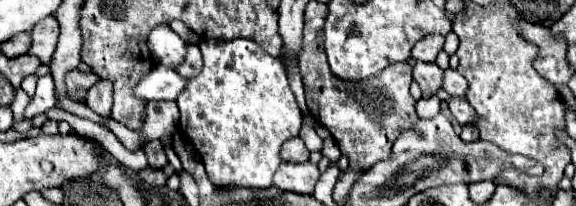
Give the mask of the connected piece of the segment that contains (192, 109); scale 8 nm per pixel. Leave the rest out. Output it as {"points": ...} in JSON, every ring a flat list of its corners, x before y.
{"points":[[250,39,232,41,200,41,204,55,204,69,198,77,188,79,186,89,176,99,180,107,180,131,192,141,198,151,210,181,218,187,272,187,272,177,280,165,280,147,284,141,298,135,302,125,302,113,290,91,286,69,280,59,270,57,262,47]]}

